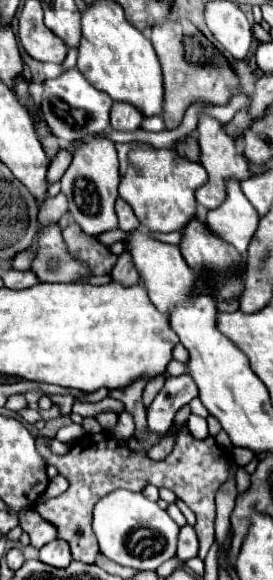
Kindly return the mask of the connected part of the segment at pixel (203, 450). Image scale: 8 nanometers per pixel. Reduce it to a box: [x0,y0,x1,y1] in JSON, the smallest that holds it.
[35,425,231,563]

